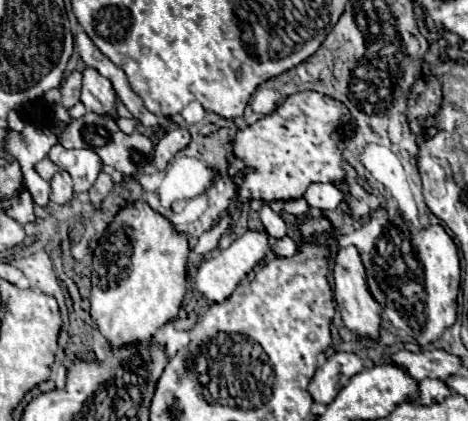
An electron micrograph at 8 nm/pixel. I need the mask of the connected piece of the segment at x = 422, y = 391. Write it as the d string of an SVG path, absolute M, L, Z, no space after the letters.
M423 379L417 383L417 397L415 401L419 405L431 405L431 403L439 403L449 395L449 387L439 381L439 379Z

